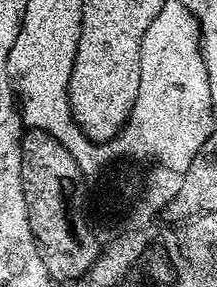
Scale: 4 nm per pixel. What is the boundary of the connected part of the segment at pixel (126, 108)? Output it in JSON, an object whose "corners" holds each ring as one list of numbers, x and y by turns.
{"corners":[[137,66,73,67,70,72,70,82,67,84,71,116,91,142,99,146,110,143,119,133,117,126,123,126,127,122,138,89]]}

